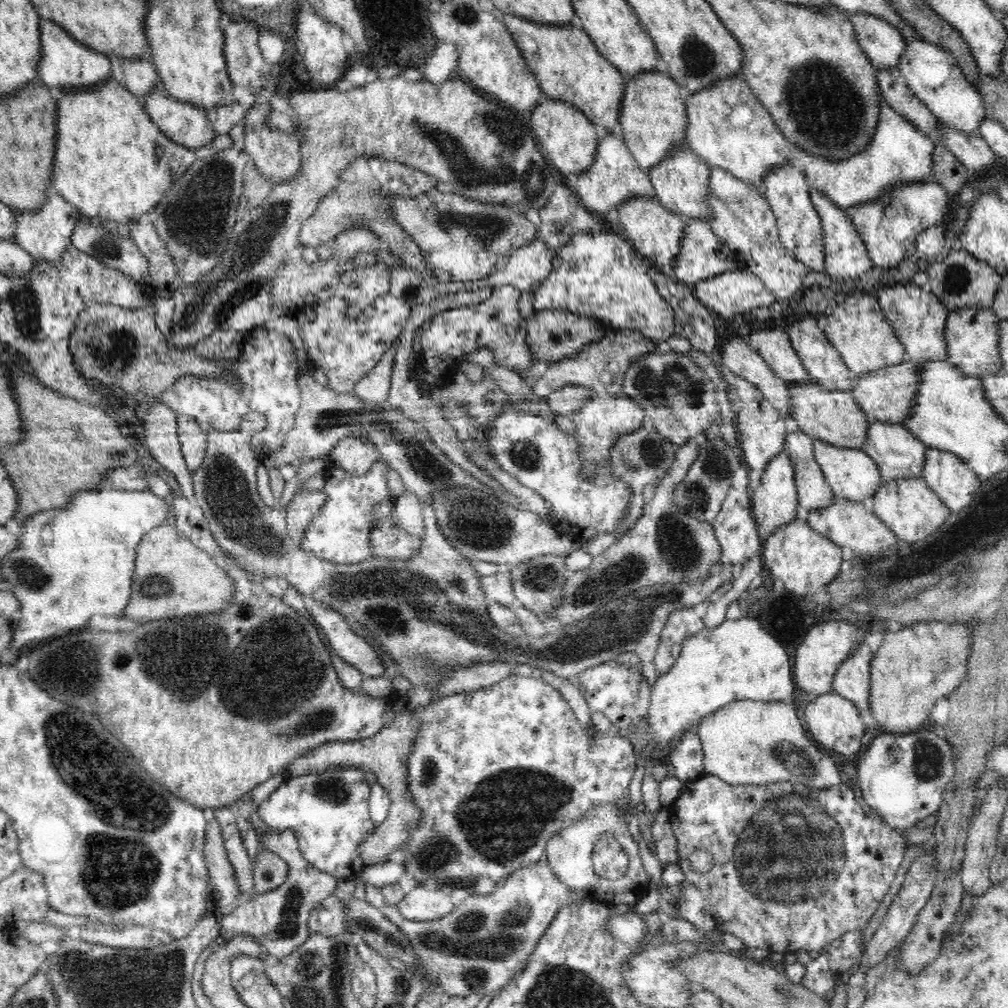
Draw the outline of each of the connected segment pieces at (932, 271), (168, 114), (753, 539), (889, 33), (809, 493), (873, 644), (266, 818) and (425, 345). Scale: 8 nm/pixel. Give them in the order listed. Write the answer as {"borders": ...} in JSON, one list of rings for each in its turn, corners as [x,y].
{"borders":[[[[950,250],[946,258],[936,258],[927,269],[929,289],[950,311],[960,308],[991,309],[1003,276],[988,263],[972,257],[966,250]]],[[[165,89],[154,90],[152,94],[146,94],[143,97],[143,106],[144,110],[146,110],[150,118],[154,121],[154,124],[176,144],[196,150],[196,148],[210,144],[217,136],[214,133],[212,123],[208,121],[208,113],[206,113],[206,110],[189,102],[179,101]]],[[[740,476],[740,482],[736,480],[734,486],[730,487],[730,494],[726,495],[718,516],[712,522],[716,539],[718,539],[720,547],[722,547],[722,564],[742,567],[750,556],[762,548],[762,540],[760,540],[758,529],[756,529],[756,522],[751,512],[750,496],[748,476],[746,476],[746,480],[744,480],[744,476]]],[[[852,13],[849,18],[854,25],[857,42],[870,59],[872,66],[878,68],[896,68],[906,50],[901,32],[883,18]]],[[[800,428],[786,434],[784,453],[790,455],[794,480],[798,489],[798,516],[807,520],[810,510],[820,510],[834,504],[836,496],[824,479],[824,473],[814,458],[813,438]]],[[[883,633],[870,634],[870,640],[860,642],[858,648],[852,650],[838,666],[831,686],[832,693],[838,693],[854,703],[864,722],[865,734],[870,733],[875,737],[882,735],[883,731],[870,711],[870,662],[882,638]]],[[[334,765],[318,774],[288,776],[270,797],[259,804],[258,817],[271,830],[282,832],[292,829],[301,854],[316,870],[354,881],[364,865],[359,844],[377,827],[368,809],[371,786],[365,774],[362,769]]],[[[497,286],[492,297],[478,304],[464,308],[452,308],[435,315],[422,324],[420,363],[416,369],[418,386],[422,396],[430,397],[431,390],[446,385],[449,375],[457,371],[462,356],[478,350],[490,349],[498,365],[508,366],[518,371],[529,371],[534,366],[530,349],[526,348],[526,318],[518,310],[522,291],[514,286]]]]}

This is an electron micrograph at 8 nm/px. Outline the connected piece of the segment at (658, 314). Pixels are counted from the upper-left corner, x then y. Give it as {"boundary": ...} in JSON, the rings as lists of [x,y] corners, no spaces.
{"boundary":[[[601,231],[596,233],[582,233],[574,236],[569,242],[562,246],[558,250],[557,254],[553,256],[552,267],[550,275],[543,281],[543,286],[538,287],[532,296],[535,311],[542,310],[560,310],[568,313],[578,314],[587,318],[596,318],[608,326],[612,326],[616,330],[628,330],[628,331],[638,331],[642,337],[652,339],[654,342],[662,342],[668,338],[672,338],[674,332],[674,310],[670,307],[668,302],[663,300],[663,297],[656,288],[655,283],[649,278],[648,275],[648,265],[644,261],[644,257],[640,255],[635,248],[628,242],[628,240],[618,236],[618,234],[607,234]]]}

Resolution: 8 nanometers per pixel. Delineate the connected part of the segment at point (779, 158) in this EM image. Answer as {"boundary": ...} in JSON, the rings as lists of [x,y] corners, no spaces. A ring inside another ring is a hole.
{"boundary":[[[742,74],[722,78],[716,84],[698,90],[696,94],[685,91],[684,102],[687,146],[707,165],[727,170],[765,193],[764,176],[774,170],[774,166],[782,166],[794,160],[794,155],[790,153],[792,145]]]}

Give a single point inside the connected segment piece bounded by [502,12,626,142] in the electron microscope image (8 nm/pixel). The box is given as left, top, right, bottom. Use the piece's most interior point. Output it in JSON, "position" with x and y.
{"position":[567,65]}

